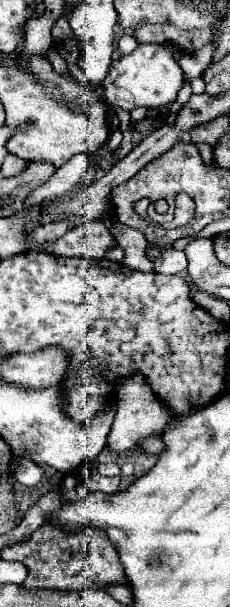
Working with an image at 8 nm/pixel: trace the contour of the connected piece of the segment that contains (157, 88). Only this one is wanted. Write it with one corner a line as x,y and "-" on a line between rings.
155,43
139,45
133,53
121,55
117,61
111,63
109,75
101,83
109,111
117,109
131,111
133,107
149,107
149,109
165,107
175,101
175,95
181,89
181,85
183,85
183,71
177,65
171,47

